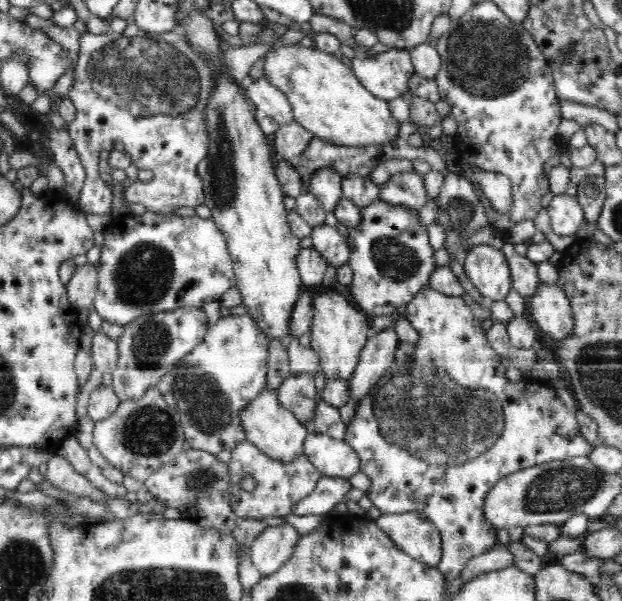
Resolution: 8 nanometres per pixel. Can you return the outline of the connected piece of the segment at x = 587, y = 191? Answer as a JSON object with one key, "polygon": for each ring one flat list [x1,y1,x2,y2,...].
{"polygon":[[588,175,577,185,577,200,582,206,585,221,594,223,600,217,606,195,604,175]]}

